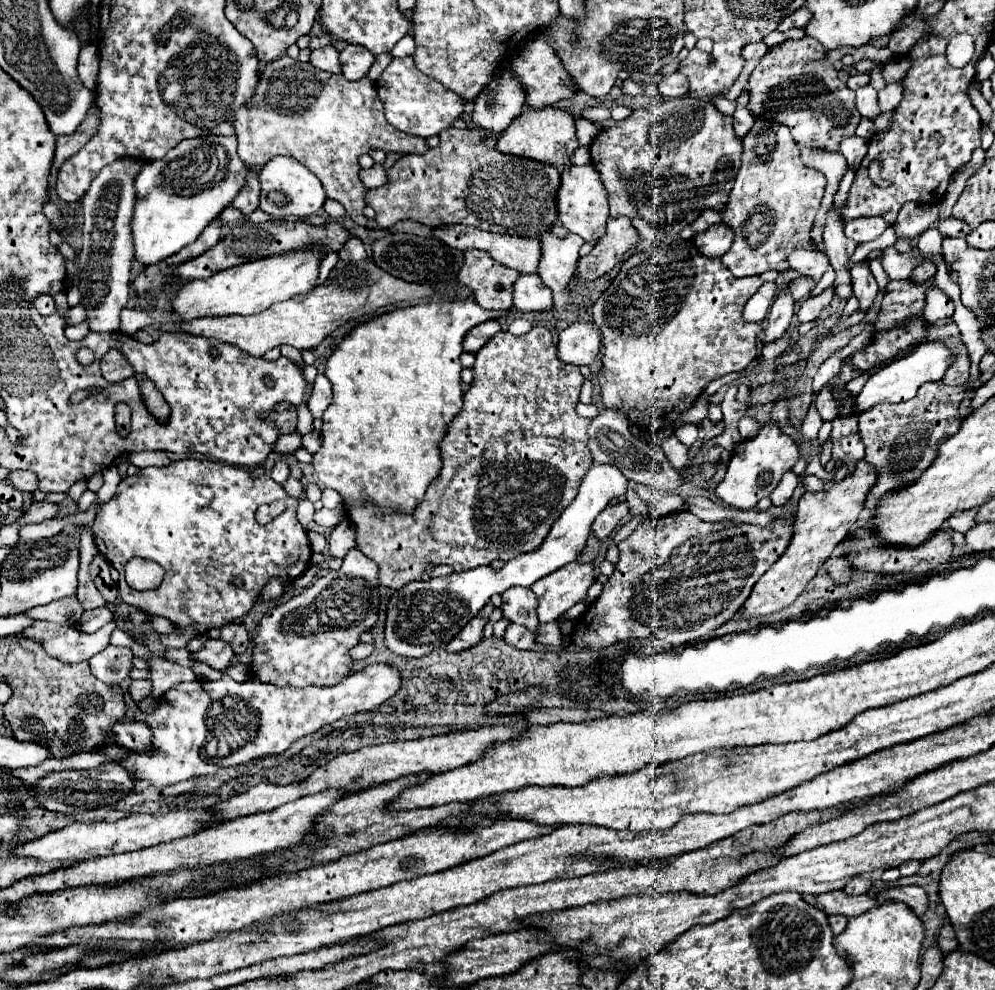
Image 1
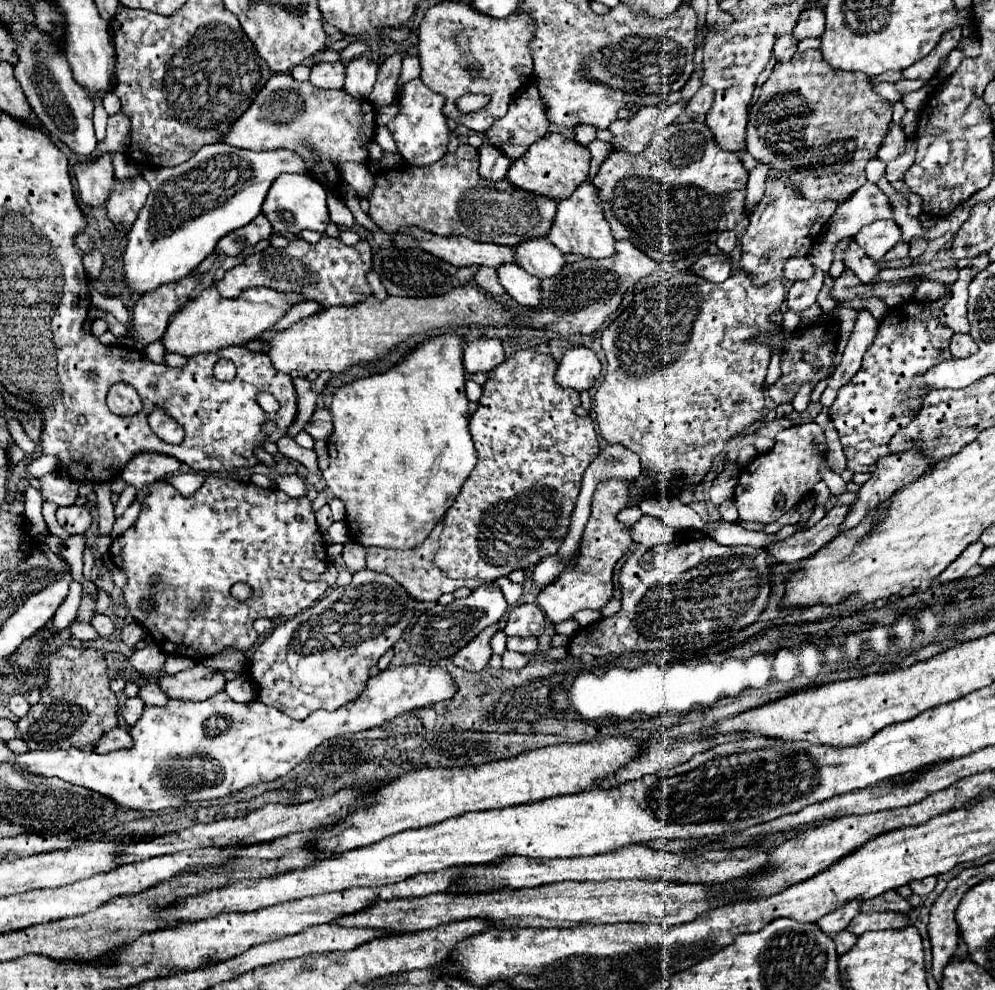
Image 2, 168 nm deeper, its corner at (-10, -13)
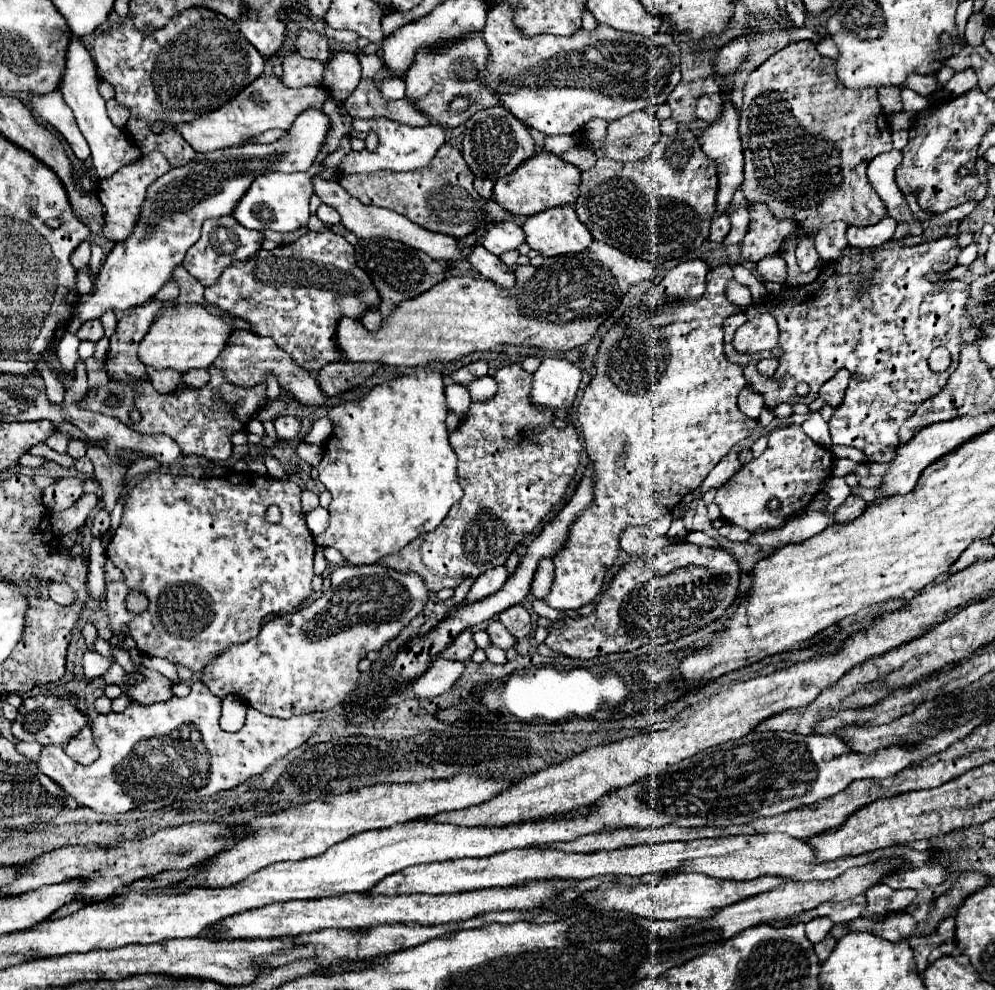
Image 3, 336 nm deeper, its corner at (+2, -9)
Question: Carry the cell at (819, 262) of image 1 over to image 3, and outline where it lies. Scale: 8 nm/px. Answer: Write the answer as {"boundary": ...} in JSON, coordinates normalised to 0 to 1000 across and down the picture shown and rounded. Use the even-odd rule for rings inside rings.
{"boundary":[[[771,258],[761,266],[763,278],[767,278],[771,284],[777,286],[789,286],[791,282],[791,268],[785,258]]]}

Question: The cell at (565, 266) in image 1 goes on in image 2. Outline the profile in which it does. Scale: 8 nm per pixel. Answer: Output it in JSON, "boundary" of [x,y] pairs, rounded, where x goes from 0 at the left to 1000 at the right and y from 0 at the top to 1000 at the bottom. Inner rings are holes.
{"boundary":[[[534,241],[518,249],[522,268],[540,282],[558,280],[568,268],[568,258],[550,241]]]}

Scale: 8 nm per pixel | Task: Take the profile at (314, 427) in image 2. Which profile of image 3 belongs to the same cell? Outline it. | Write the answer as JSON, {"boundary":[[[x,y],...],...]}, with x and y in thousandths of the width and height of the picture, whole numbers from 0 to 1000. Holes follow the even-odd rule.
{"boundary":[[[278,421],[274,427],[276,427],[278,443],[292,445],[292,443],[298,443],[298,441],[301,441],[303,425],[301,425],[298,421]]]}

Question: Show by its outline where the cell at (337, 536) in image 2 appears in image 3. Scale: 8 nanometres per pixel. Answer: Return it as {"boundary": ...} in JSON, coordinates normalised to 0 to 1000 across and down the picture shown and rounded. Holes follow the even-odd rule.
{"boundary":[[[319,512],[311,518],[307,518],[307,526],[309,526],[309,532],[311,536],[319,542],[323,540],[327,534],[329,534],[329,528],[331,528],[331,516],[325,514],[325,512]]]}

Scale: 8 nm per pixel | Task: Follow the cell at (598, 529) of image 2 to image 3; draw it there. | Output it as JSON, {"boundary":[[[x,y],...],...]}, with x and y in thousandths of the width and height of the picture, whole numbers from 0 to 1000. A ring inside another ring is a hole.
{"boundary":[[[725,266],[713,274],[713,288],[705,304],[666,308],[660,316],[636,306],[626,322],[606,340],[600,355],[598,381],[588,391],[580,415],[588,454],[598,470],[598,506],[574,530],[568,555],[556,565],[558,587],[554,599],[548,603],[552,613],[572,617],[594,609],[604,599],[610,575],[616,573],[624,559],[624,536],[632,530],[652,530],[674,518],[690,498],[707,488],[713,476],[737,449],[753,441],[751,429],[761,429],[741,411],[741,399],[749,391],[747,371],[735,367],[727,357],[727,324],[741,314],[729,300],[733,282],[737,282],[737,272],[733,266]]]}

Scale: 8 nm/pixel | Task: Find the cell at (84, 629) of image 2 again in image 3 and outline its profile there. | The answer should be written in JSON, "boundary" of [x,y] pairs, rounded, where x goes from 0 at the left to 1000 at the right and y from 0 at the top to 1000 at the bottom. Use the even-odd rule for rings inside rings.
{"boundary":[[[85,658],[83,662],[83,678],[85,678],[85,688],[93,688],[102,684],[108,676],[112,674],[112,668],[102,664],[97,658]]]}

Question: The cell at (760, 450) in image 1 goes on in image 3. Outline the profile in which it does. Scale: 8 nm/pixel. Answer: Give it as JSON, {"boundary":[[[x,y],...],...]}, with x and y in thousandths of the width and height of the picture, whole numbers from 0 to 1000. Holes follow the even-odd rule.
{"boundary":[[[805,429],[785,431],[773,437],[773,452],[765,462],[749,468],[727,492],[721,494],[719,508],[731,528],[743,530],[753,538],[781,534],[813,510],[825,496],[827,486],[835,482],[835,472],[835,456],[815,445]]]}

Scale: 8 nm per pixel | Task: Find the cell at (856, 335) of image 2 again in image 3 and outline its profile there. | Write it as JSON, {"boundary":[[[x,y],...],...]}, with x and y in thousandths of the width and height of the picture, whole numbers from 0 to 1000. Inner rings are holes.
{"boundary":[[[845,373],[835,385],[831,385],[825,395],[823,395],[823,401],[829,403],[837,413],[847,405],[849,401],[849,393],[851,393],[851,387],[853,387],[853,375]]]}

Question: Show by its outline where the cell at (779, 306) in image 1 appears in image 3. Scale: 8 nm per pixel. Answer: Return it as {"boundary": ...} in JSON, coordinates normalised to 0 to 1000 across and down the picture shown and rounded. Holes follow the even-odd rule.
{"boundary":[[[807,239],[803,241],[803,247],[801,247],[801,266],[805,270],[805,274],[815,274],[821,264],[823,264],[823,256],[819,254],[819,241],[817,239]]]}

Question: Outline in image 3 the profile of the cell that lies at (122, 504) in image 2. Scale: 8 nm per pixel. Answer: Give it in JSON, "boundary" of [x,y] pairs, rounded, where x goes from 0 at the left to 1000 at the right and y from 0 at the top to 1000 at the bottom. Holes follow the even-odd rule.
{"boundary":[[[102,514],[93,524],[91,537],[95,542],[103,543],[111,534],[111,518]]]}

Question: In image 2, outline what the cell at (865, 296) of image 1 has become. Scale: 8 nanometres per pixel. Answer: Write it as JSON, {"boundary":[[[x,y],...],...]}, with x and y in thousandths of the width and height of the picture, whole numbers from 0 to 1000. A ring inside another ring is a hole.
{"boundary":[[[859,245],[851,252],[847,264],[849,264],[849,270],[853,270],[869,288],[879,286],[879,280],[883,278],[883,274],[891,270],[889,264],[879,264],[875,260],[871,260],[869,254]]]}

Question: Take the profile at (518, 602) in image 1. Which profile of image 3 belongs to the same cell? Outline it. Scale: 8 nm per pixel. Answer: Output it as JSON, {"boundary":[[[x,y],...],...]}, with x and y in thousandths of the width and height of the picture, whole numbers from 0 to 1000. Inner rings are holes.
{"boundary":[[[516,611],[502,619],[499,625],[510,633],[516,643],[528,643],[534,639],[534,619],[526,611]]]}

